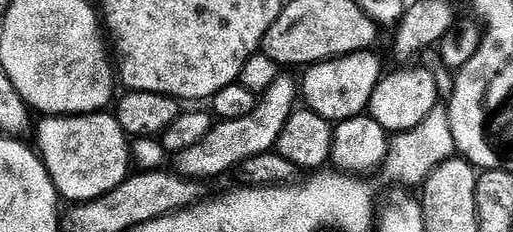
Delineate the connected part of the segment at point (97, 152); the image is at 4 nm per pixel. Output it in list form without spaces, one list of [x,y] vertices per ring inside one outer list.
[[[112,113],[48,115],[39,121],[35,126],[35,146],[55,190],[64,201],[91,202],[119,187],[130,175],[133,161],[129,136]]]

